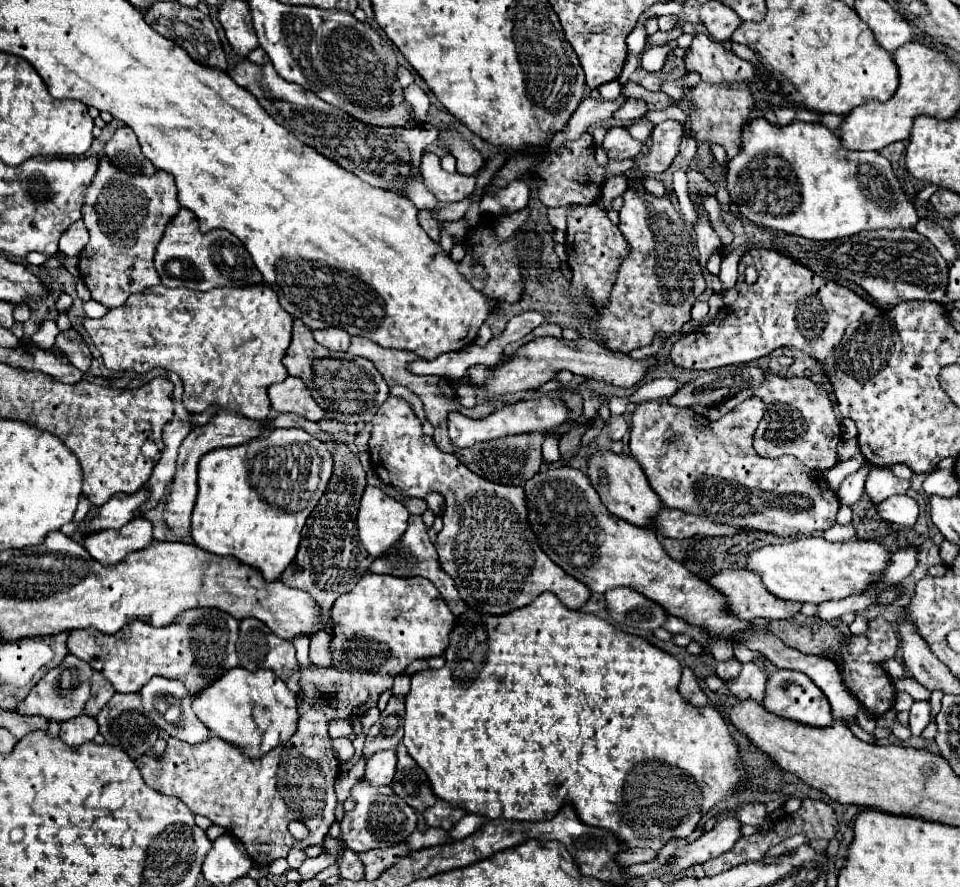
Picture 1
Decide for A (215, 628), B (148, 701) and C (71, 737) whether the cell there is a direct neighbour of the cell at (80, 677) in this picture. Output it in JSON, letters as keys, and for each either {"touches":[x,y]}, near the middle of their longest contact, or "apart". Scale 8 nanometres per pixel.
{"A":{"touches":[83,660]},"B":"apart","C":{"touches":[72,718]}}

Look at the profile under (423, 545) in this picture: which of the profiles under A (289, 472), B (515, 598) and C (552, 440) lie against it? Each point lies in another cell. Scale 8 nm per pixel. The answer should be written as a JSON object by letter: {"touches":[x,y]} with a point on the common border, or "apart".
{"A":"apart","B":{"touches":[449,575]},"C":"apart"}

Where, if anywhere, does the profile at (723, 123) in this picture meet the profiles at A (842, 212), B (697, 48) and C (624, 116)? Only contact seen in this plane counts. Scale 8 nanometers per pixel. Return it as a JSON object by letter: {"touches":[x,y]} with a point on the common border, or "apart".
{"A":{"touches":[741,131]},"B":{"touches":[725,82]},"C":{"touches":[641,99]}}

